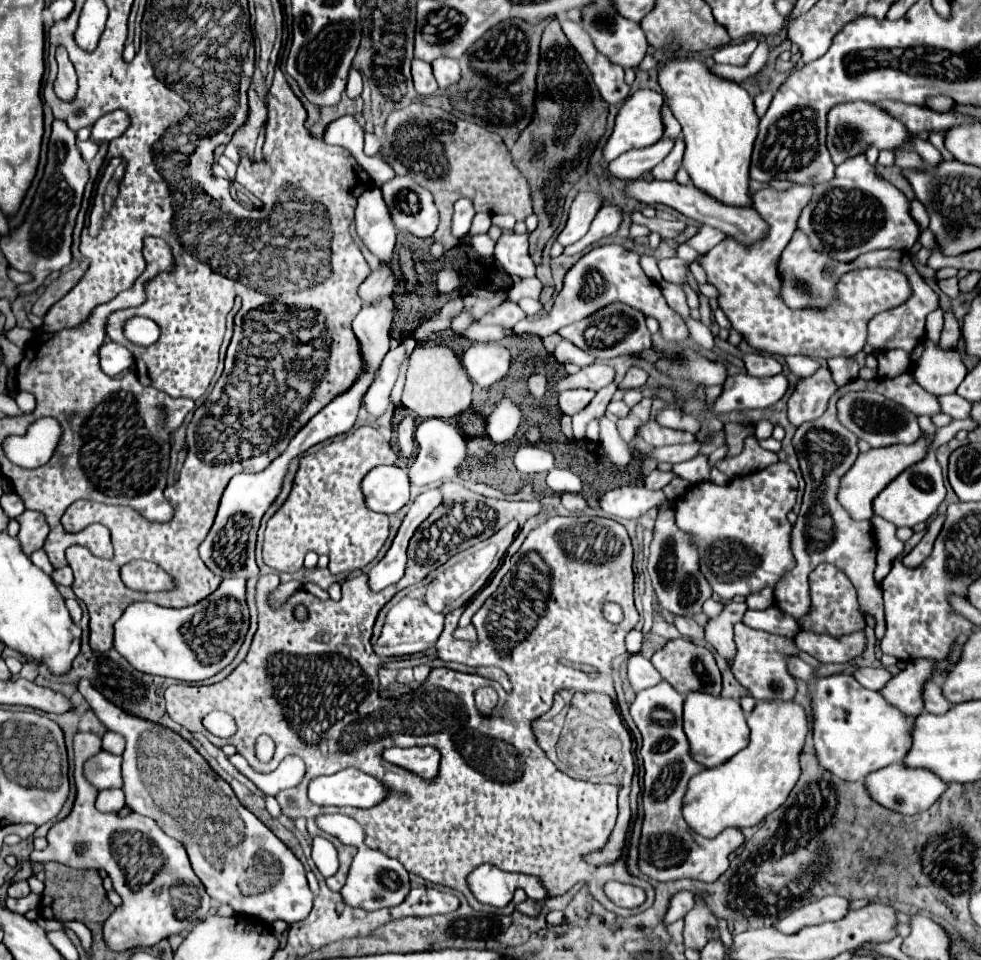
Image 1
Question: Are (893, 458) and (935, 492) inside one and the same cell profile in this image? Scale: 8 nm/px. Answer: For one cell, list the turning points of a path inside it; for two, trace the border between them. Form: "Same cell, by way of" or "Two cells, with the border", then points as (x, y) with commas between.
Two cells, with the border (873, 514), (874, 499), (902, 471), (925, 459), (930, 447)

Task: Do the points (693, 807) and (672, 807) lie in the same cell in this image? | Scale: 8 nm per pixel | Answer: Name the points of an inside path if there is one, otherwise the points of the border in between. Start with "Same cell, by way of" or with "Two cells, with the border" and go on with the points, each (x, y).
Two cells, with the border (690, 780), (683, 798), (682, 813), (688, 827), (698, 835)

